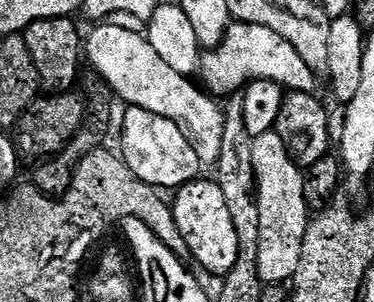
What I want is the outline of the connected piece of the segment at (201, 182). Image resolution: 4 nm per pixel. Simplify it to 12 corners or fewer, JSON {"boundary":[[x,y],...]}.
{"boundary":[[199,177],[171,200],[178,233],[212,275],[238,261],[222,189]]}

